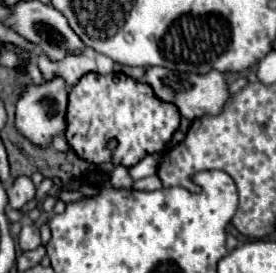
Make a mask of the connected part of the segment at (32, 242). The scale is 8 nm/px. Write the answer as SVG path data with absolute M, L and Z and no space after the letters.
M25 224L19 234L19 246L21 250L35 250L41 244L39 228L35 224Z

